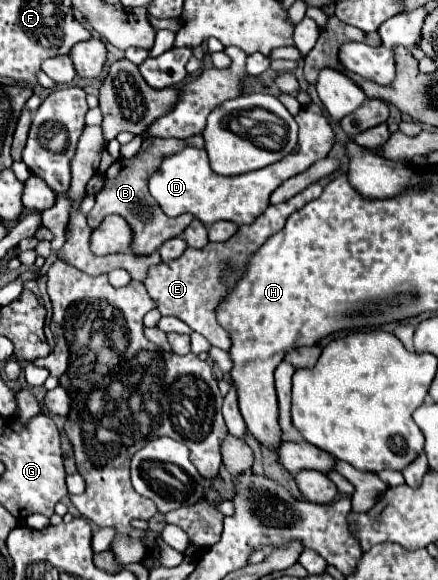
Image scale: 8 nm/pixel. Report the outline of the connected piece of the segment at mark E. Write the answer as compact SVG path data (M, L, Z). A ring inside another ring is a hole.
M313 182L311 186L307 186L303 192L299 192L291 200L277 204L277 206L269 206L253 224L239 226L235 236L231 236L229 240L209 242L205 248L187 248L179 258L151 266L147 270L147 278L143 284L149 292L149 296L155 300L159 312L163 316L177 316L191 330L205 336L211 346L227 350L231 346L231 340L229 340L227 332L215 320L215 308L217 308L219 300L227 294L227 290L235 284L235 280L239 280L243 276L243 270L247 266L251 252L257 252L259 246L269 236L279 232L291 212L299 210L303 204L307 204L309 200L315 200L319 196L321 196L321 184Z

